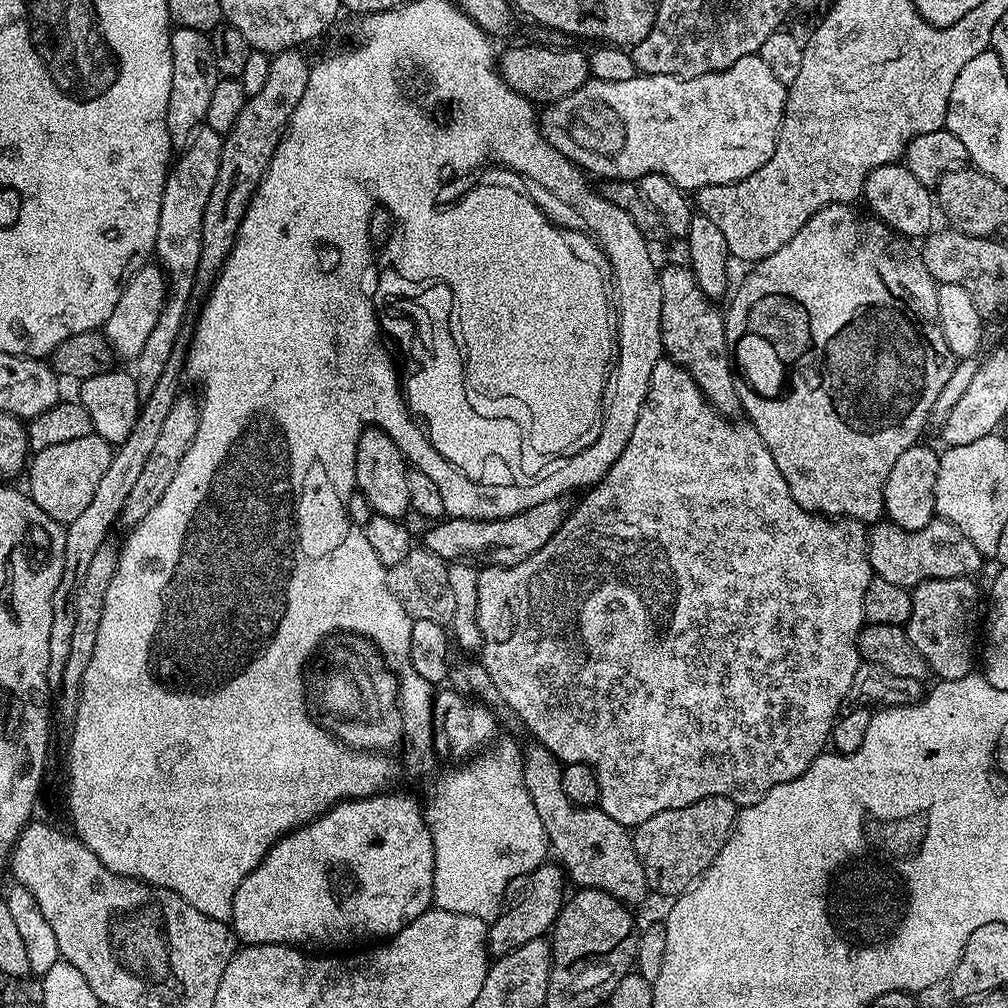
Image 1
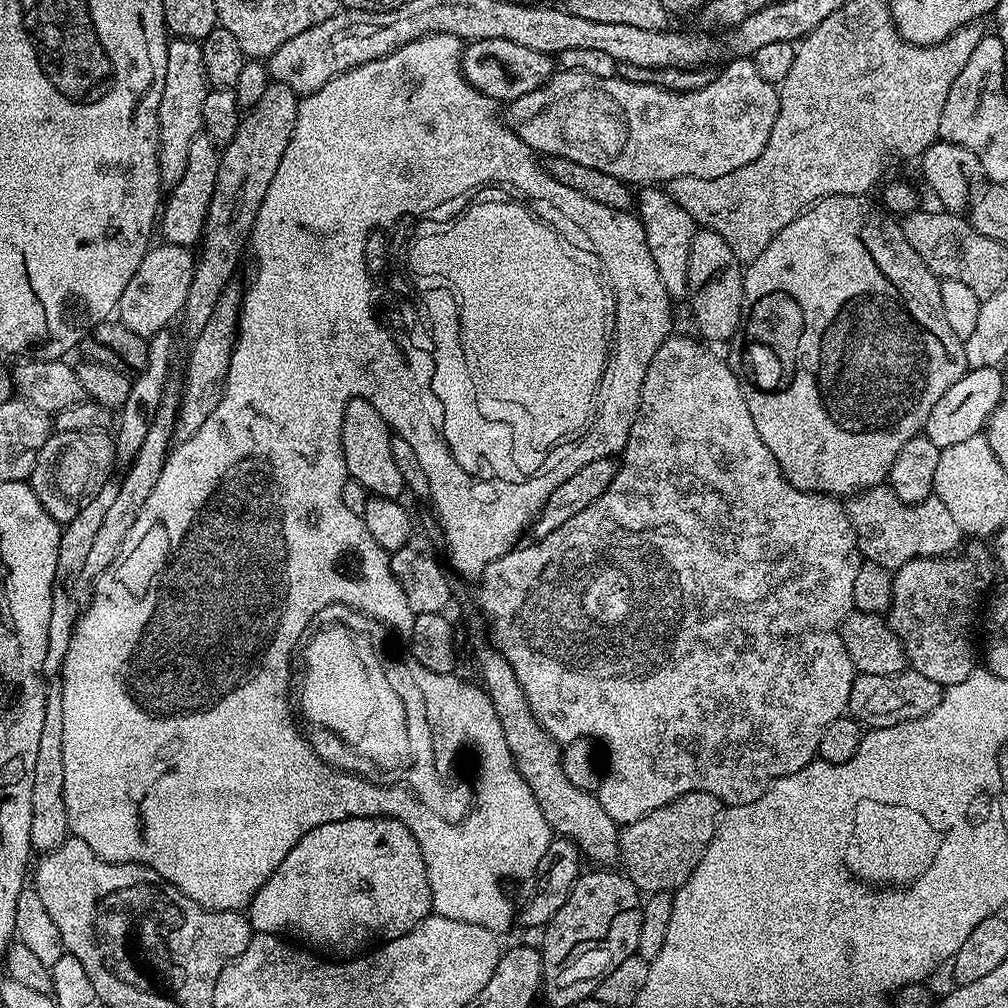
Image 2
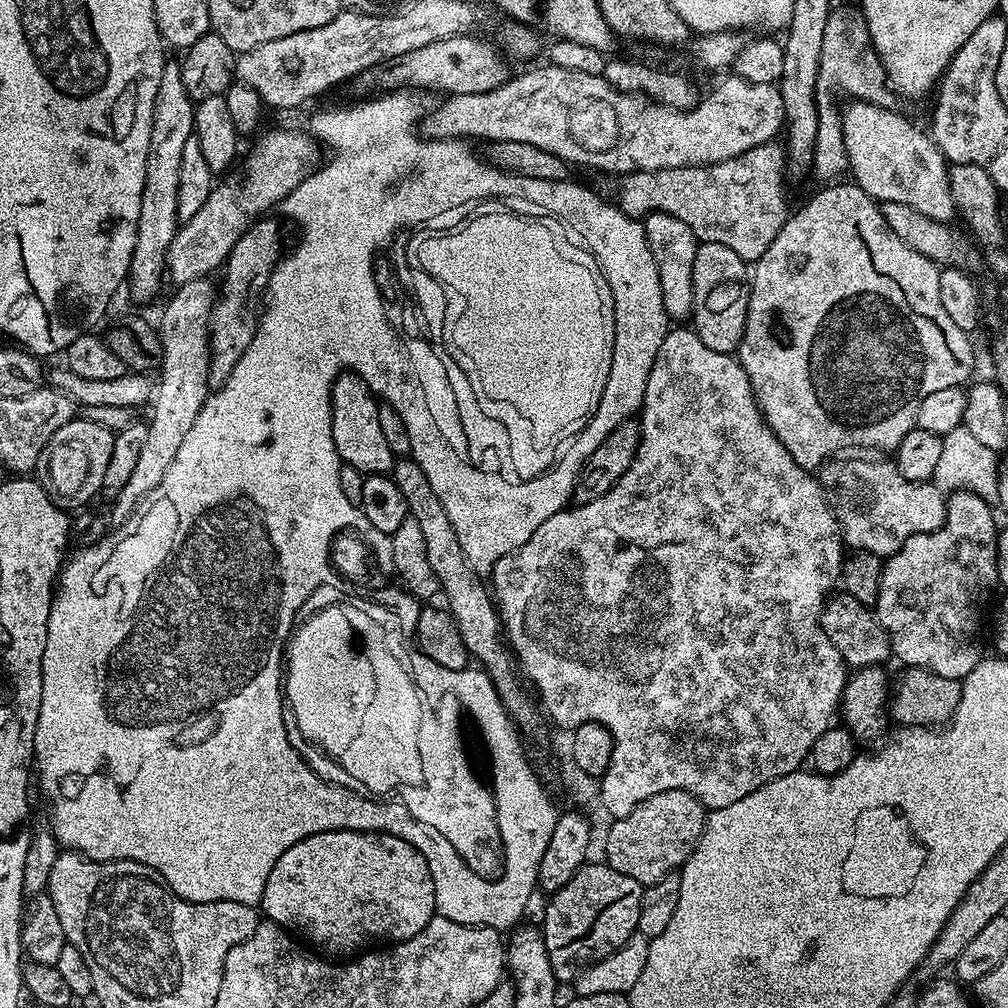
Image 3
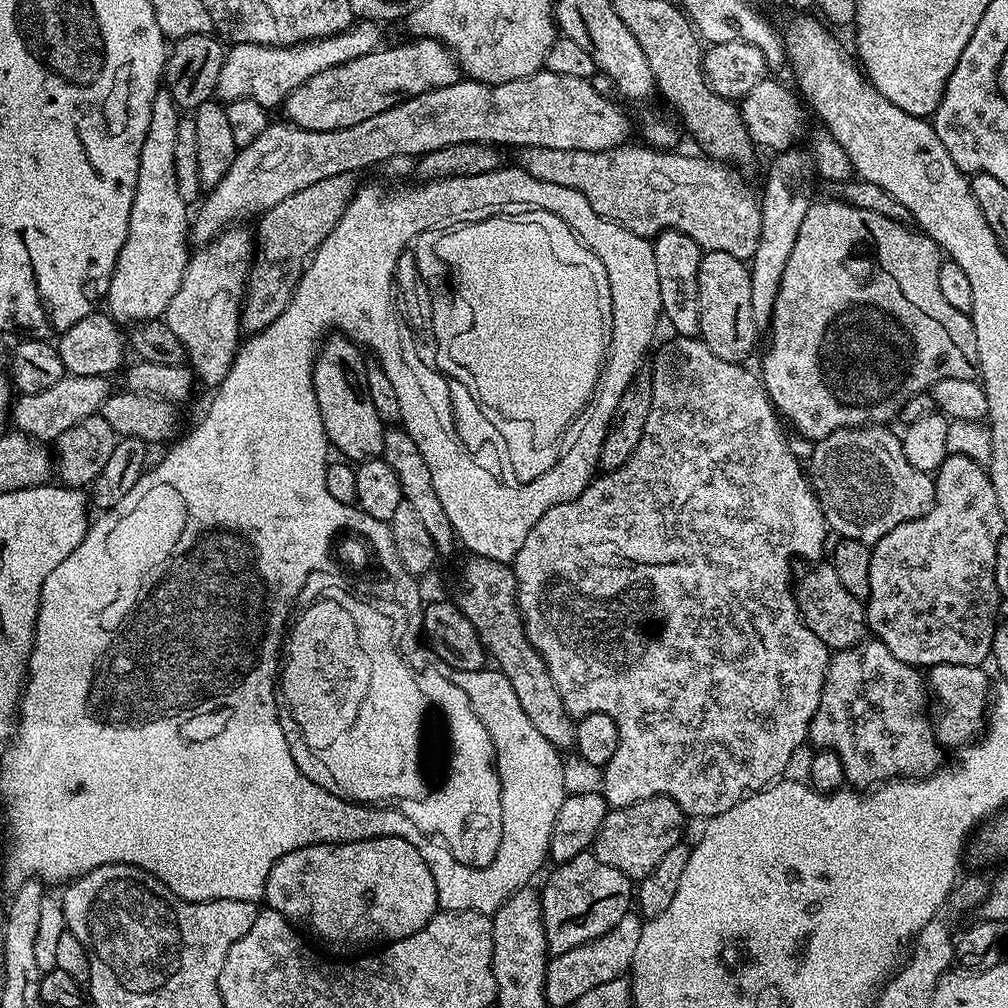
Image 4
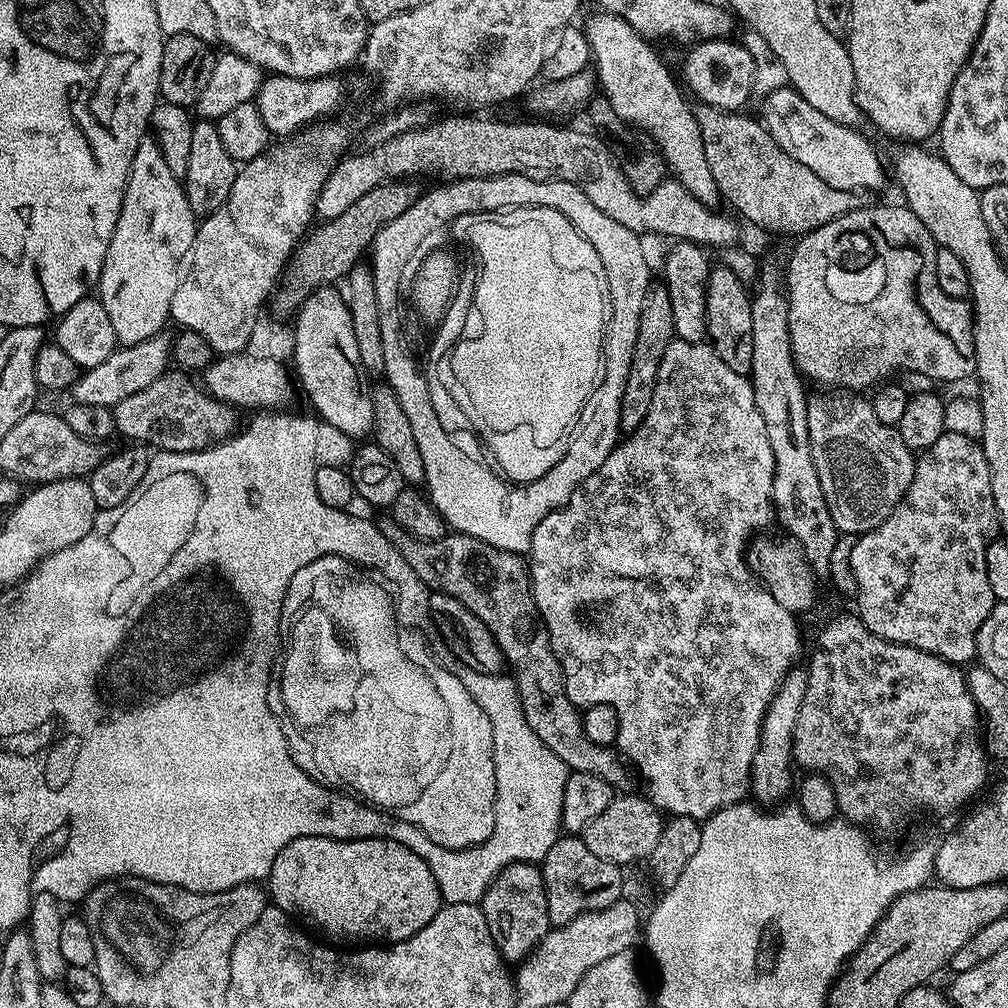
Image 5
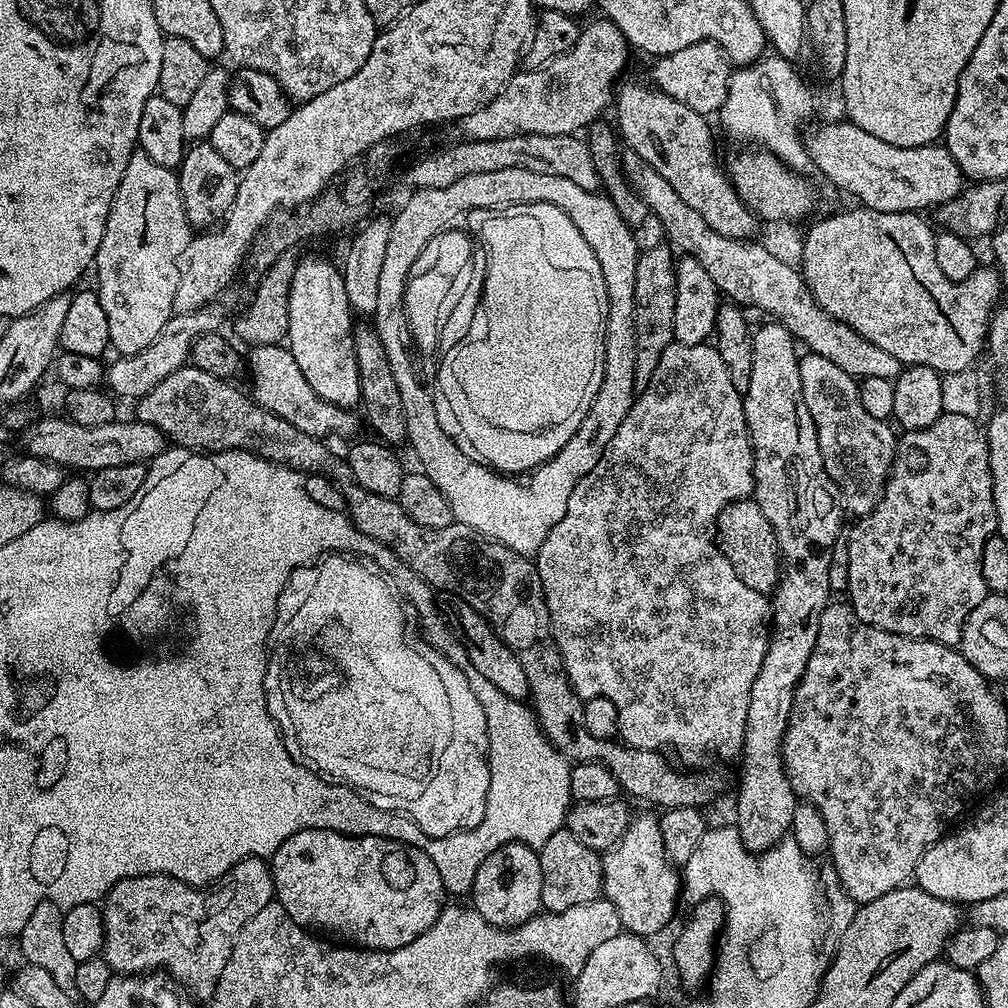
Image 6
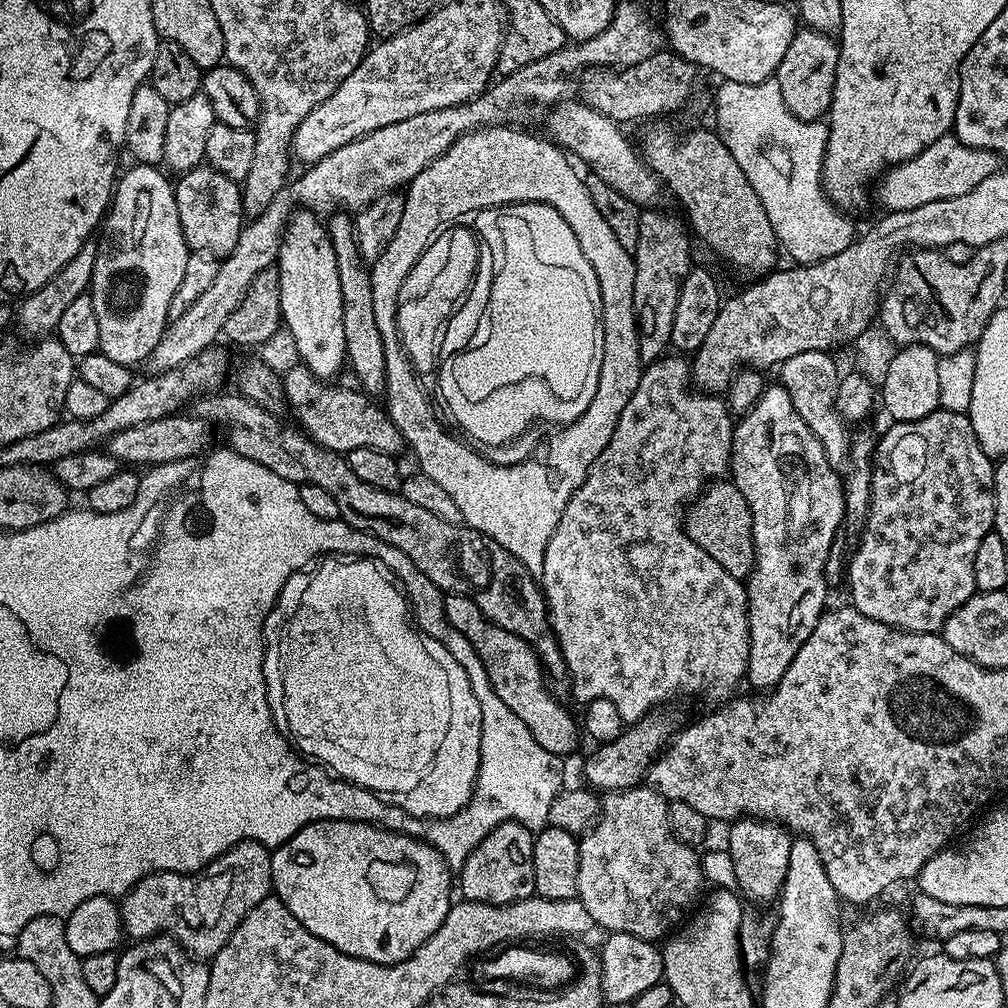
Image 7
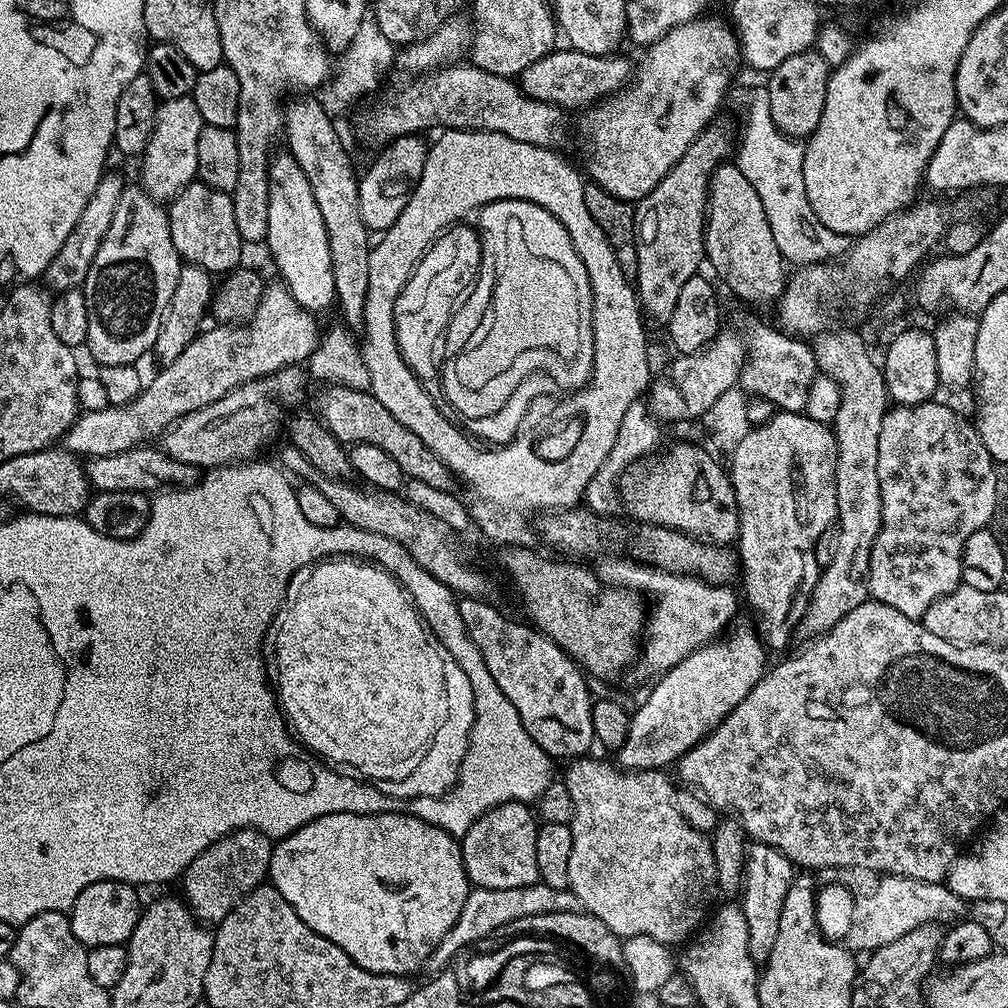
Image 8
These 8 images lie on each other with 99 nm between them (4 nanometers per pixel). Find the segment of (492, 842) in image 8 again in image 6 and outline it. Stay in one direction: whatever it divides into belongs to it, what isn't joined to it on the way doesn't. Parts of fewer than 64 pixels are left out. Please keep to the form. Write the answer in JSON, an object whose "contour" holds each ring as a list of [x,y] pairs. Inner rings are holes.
{"contour":[[[514,842],[494,850],[494,854],[490,854],[490,858],[486,858],[482,866],[478,866],[478,874],[474,874],[474,886],[470,893],[471,907],[496,928],[507,930],[525,924],[541,911],[541,902],[540,853],[522,842]]]}

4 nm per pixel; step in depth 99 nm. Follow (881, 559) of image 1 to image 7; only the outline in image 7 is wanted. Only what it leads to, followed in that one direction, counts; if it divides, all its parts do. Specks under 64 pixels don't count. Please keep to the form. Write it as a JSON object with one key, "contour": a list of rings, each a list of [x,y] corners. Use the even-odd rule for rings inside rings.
{"contour":[[[822,351],[794,354],[794,358],[786,358],[779,365],[778,382],[790,394],[790,400],[794,402],[794,408],[798,410],[802,422],[810,426],[810,430],[814,430],[814,434],[822,442],[830,466],[840,470],[850,460],[850,432],[848,436],[849,425],[836,409],[838,371],[836,372],[835,362],[828,356],[831,355],[827,351]]]}

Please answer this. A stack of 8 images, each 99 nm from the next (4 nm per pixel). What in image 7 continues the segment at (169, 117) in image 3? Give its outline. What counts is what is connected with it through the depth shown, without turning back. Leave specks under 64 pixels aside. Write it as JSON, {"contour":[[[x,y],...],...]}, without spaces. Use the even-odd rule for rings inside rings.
{"contour":[[[150,164],[131,165],[132,169],[128,173],[121,175],[117,179],[116,187],[112,194],[112,203],[102,221],[102,233],[104,237],[98,240],[98,251],[96,253],[96,261],[94,262],[94,274],[92,275],[92,287],[90,295],[94,302],[94,314],[98,317],[98,338],[100,339],[99,351],[106,354],[106,358],[114,358],[114,362],[122,362],[129,366],[137,366],[149,359],[154,350],[154,346],[158,346],[158,342],[162,338],[165,328],[170,323],[168,311],[170,310],[170,302],[174,298],[174,290],[178,290],[178,285],[182,282],[182,274],[186,271],[186,262],[188,261],[189,247],[186,238],[182,234],[182,222],[178,222],[178,202],[176,201],[176,190],[173,181],[167,180],[159,171],[159,167]]]}

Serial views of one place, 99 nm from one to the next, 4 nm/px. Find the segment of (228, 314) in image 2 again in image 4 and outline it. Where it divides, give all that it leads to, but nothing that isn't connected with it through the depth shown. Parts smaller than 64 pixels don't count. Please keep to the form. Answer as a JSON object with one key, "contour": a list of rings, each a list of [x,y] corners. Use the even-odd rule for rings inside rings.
{"contour":[[[351,172],[334,174],[334,178],[322,178],[322,182],[314,182],[314,186],[306,186],[306,190],[298,190],[298,194],[290,194],[290,198],[282,198],[278,206],[259,217],[260,225],[254,228],[254,259],[252,269],[248,272],[248,284],[244,288],[244,307],[240,310],[240,326],[245,333],[255,334],[269,328],[279,316],[290,306],[290,298],[302,278],[322,242],[332,233],[334,226],[342,218],[346,206],[356,196],[357,177]]]}

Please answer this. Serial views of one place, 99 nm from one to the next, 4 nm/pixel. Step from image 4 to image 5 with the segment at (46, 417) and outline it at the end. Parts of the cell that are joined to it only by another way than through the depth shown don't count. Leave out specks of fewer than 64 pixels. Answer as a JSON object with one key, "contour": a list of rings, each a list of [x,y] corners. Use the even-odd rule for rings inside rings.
{"contour":[[[161,334],[152,336],[146,342],[117,347],[116,352],[110,354],[110,358],[106,358],[106,362],[81,371],[78,379],[72,383],[71,399],[77,404],[86,406],[115,408],[118,402],[122,402],[122,398],[130,398],[130,394],[138,394],[138,390],[146,390],[150,382],[154,382],[169,371],[172,342],[171,335]]]}

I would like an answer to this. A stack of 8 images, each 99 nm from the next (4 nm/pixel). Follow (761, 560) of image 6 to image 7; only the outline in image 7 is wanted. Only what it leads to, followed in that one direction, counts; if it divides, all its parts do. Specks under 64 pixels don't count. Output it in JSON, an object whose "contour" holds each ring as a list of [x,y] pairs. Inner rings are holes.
{"contour":[[[721,478],[709,483],[705,491],[692,501],[686,512],[686,527],[690,538],[726,570],[734,578],[744,580],[756,565],[756,551],[752,537],[752,515],[750,506],[746,506],[746,498],[742,498],[742,490],[738,486]]]}

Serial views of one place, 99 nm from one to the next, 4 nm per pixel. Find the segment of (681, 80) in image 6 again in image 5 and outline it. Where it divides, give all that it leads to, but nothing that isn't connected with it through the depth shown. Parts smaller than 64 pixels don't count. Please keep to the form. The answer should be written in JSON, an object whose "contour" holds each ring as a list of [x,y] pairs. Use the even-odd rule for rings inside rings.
{"contour":[[[732,38],[701,39],[689,47],[693,48],[689,50],[688,57],[684,60],[683,87],[693,97],[696,95],[695,99],[699,103],[709,104],[711,108],[720,108],[724,112],[743,109],[745,107],[743,104],[754,96],[756,86],[758,60],[756,64],[751,50],[735,44],[734,41]]]}

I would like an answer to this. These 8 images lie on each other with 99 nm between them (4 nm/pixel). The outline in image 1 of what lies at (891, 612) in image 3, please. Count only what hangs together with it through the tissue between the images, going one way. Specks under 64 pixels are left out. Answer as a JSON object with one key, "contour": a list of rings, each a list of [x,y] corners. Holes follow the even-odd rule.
{"contour":[[[963,576],[962,578],[938,578],[924,580],[911,589],[912,605],[910,616],[906,623],[906,631],[910,642],[922,654],[922,658],[929,666],[931,675],[940,680],[957,680],[963,676],[973,675],[978,664],[978,644],[976,648],[976,623],[982,620],[982,592],[976,589],[975,579]]]}

